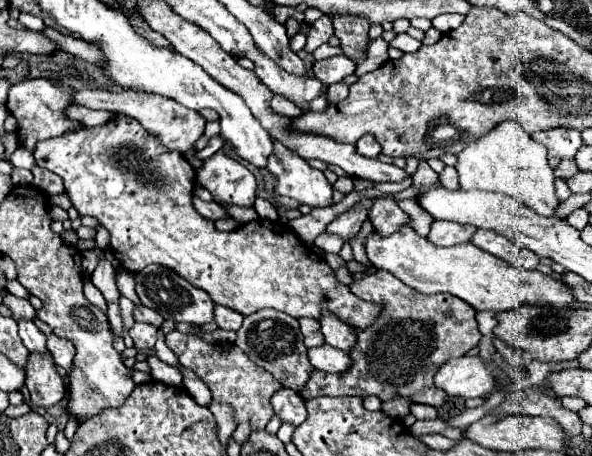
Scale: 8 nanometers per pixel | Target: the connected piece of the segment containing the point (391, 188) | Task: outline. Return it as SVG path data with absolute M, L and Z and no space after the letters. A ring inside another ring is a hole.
M407 177L404 181L400 183L392 183L392 182L376 182L375 188L386 194L396 194L400 191L408 188L412 184L412 177Z

